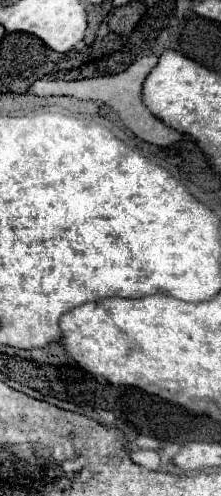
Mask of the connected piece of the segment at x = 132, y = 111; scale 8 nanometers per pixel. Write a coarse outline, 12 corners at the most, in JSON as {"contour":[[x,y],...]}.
{"contour":[[155,55],[127,71],[81,81],[37,79],[29,93],[109,105],[139,139],[167,147],[181,133],[153,117],[143,79]]}

